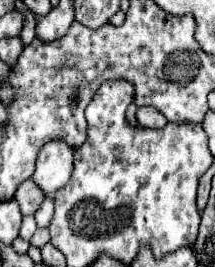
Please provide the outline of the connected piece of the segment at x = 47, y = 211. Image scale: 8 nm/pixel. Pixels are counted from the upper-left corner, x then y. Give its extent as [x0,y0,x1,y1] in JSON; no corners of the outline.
[34,198,54,228]

